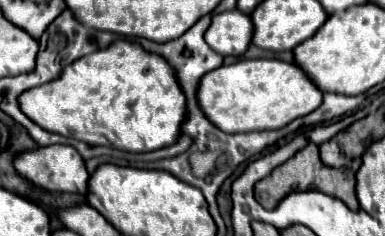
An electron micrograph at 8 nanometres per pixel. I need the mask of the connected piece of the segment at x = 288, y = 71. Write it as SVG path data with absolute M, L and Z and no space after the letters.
M244 59L234 65L222 65L220 69L210 71L202 77L198 87L198 103L204 109L204 115L216 123L224 133L248 133L256 129L280 129L290 121L304 117L322 105L324 91L318 89L312 79L296 65L280 59Z

